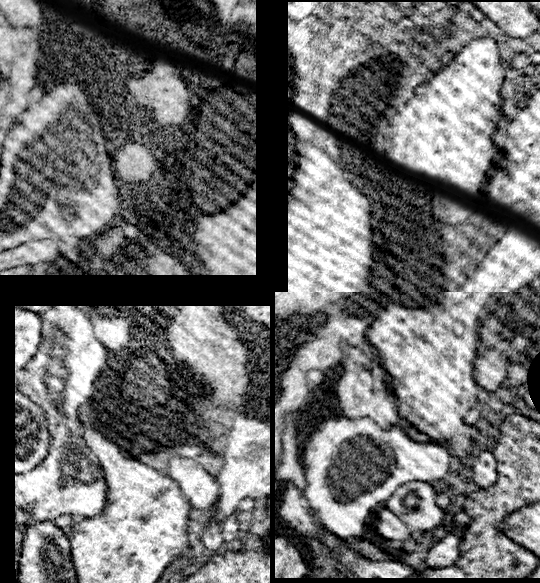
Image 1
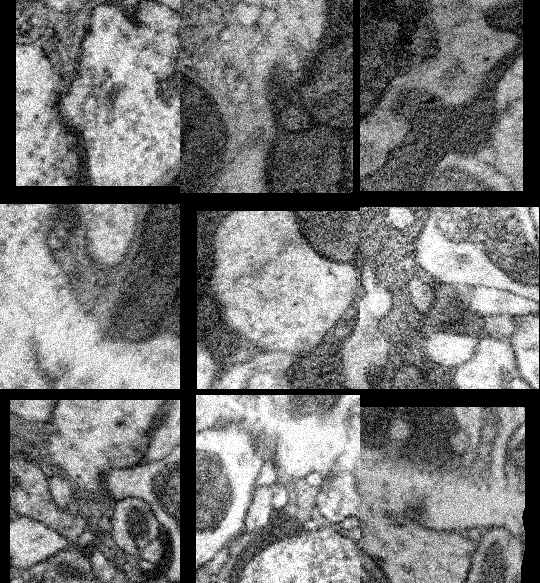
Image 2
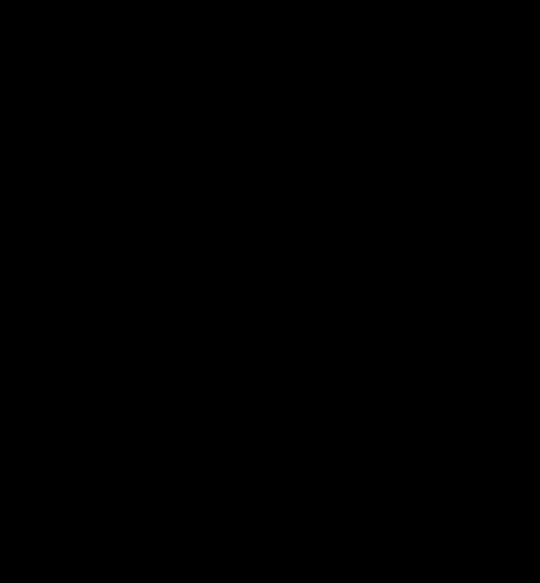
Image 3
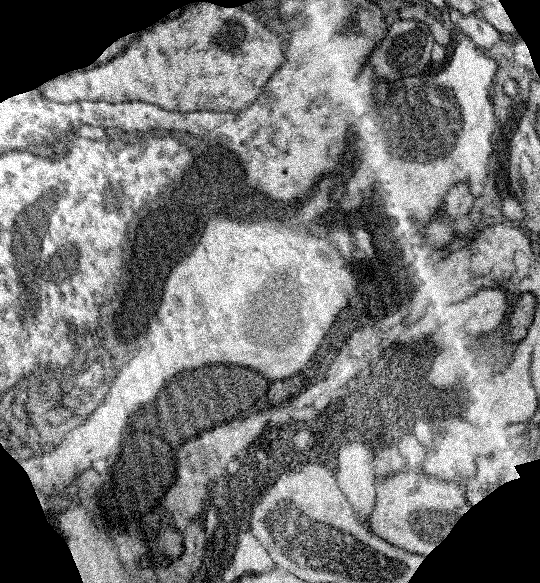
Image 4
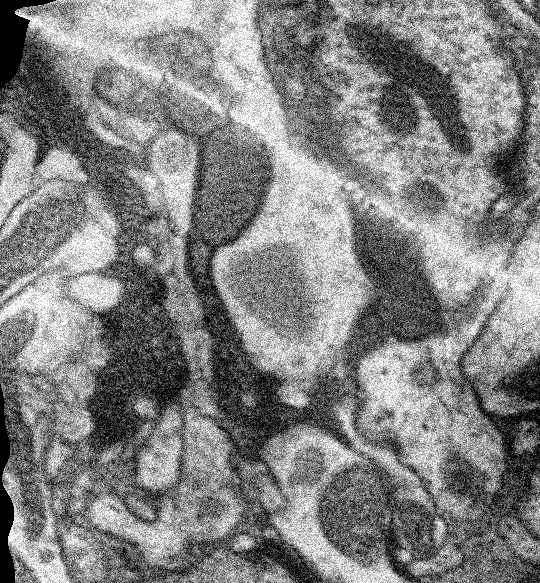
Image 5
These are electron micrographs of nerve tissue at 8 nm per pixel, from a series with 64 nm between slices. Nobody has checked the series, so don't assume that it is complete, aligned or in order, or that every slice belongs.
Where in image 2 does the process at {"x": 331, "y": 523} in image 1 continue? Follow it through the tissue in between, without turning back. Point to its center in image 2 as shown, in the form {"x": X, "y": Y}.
{"x": 220, "y": 473}

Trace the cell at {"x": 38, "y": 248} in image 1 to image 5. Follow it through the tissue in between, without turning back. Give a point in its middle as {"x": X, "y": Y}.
{"x": 100, "y": 293}

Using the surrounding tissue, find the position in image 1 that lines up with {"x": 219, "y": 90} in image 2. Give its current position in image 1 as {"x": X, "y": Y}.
{"x": 326, "y": 89}

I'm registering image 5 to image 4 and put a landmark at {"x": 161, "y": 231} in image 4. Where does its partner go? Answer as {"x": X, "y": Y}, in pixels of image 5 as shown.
{"x": 389, "y": 228}

